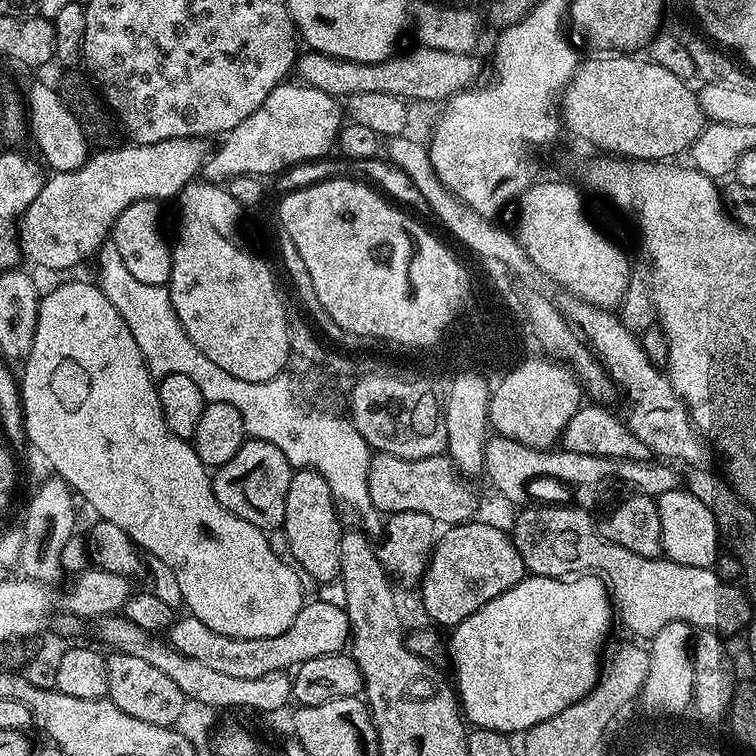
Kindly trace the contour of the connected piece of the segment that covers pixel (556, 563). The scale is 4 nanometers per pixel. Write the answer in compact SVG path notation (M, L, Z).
M524 506L519 509L516 521L510 527L512 542L522 558L525 569L533 576L567 577L569 574L595 574L607 585L610 601L615 615L636 636L651 638L664 624L683 622L694 630L705 632L736 632L749 623L748 608L750 601L743 587L735 588L732 584L720 580L712 568L683 568L678 562L667 558L642 558L626 546L618 546L604 539L603 535L592 525L592 520L580 508L532 508Z

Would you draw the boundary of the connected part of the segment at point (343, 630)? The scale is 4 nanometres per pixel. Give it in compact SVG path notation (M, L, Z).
M317 598L311 600L302 604L288 630L273 637L227 637L210 630L191 614L184 614L168 629L166 640L186 654L186 658L195 658L197 662L210 666L210 670L218 670L218 674L227 674L229 678L262 678L262 674L288 672L310 658L344 652L350 644L348 613L329 602Z

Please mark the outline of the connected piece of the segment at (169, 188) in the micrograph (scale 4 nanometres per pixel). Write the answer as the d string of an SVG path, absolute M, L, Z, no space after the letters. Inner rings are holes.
M170 138L166 142L153 144L125 143L125 148L113 146L96 150L88 157L88 161L78 170L65 172L53 171L45 179L42 190L38 190L38 198L30 202L24 215L18 221L18 239L20 250L25 261L37 264L40 268L49 268L52 272L60 272L63 268L72 268L83 260L88 260L109 239L112 227L116 225L118 214L139 200L165 202L179 197L186 185L193 183L201 175L210 148L200 138Z

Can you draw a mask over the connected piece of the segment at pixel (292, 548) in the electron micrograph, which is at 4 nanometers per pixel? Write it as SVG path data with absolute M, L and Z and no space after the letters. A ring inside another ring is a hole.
M302 468L293 471L290 478L290 490L286 490L286 514L282 525L284 540L288 543L287 555L294 561L295 567L299 569L305 577L313 576L317 582L332 582L340 574L340 533L342 525L336 517L337 501L332 495L330 486L326 478L313 468Z

